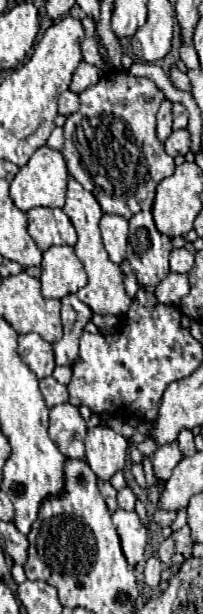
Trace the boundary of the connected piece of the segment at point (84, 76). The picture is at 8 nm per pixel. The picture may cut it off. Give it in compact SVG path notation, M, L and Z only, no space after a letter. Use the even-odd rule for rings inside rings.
M80 62L80 66L78 66L76 72L74 72L70 90L76 92L76 94L80 94L80 92L86 90L88 86L94 86L98 80L100 80L100 70L98 70L96 66L92 66L92 64Z

